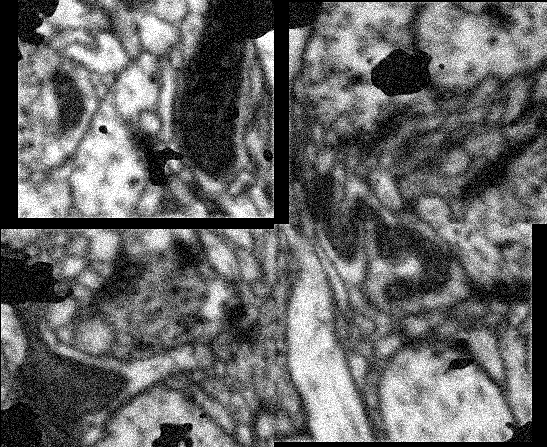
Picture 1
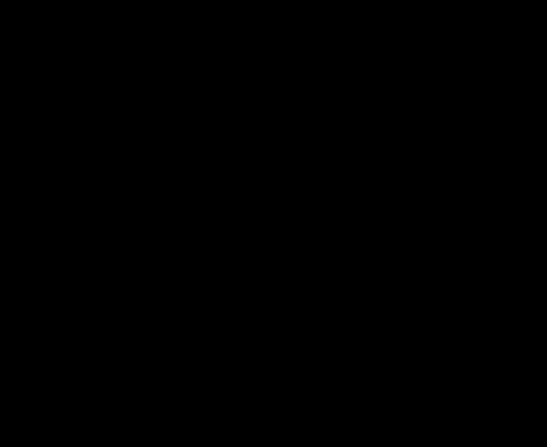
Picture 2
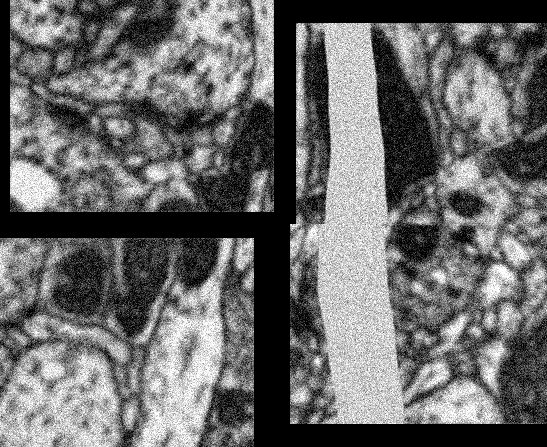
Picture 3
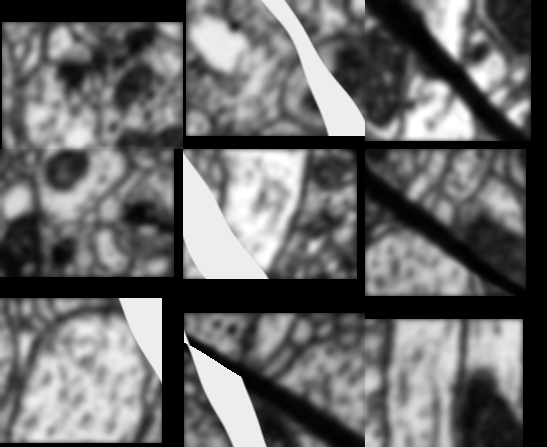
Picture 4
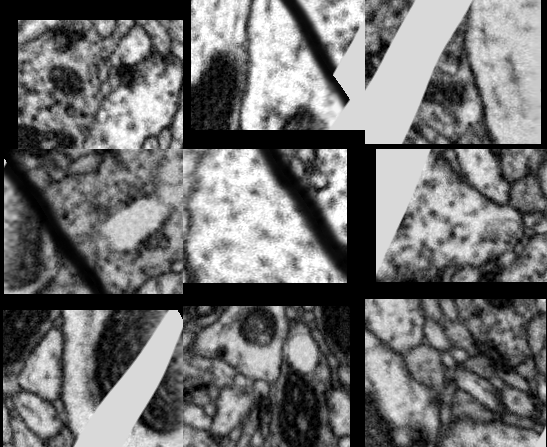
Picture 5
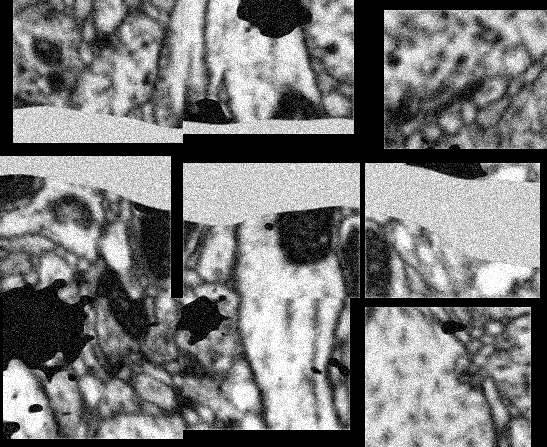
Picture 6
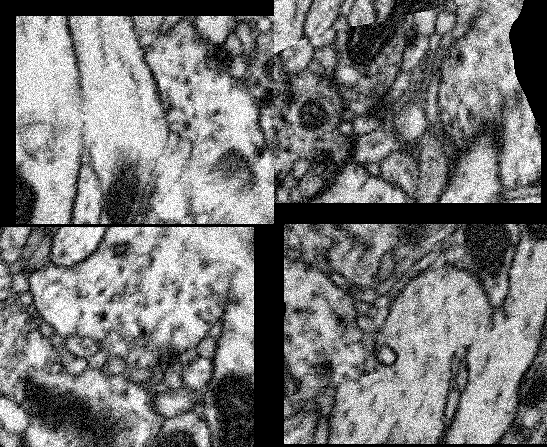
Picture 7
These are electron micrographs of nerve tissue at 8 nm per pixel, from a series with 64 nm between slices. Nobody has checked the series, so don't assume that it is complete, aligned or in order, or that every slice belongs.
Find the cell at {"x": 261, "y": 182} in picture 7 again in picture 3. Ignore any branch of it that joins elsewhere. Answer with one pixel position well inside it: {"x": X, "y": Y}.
{"x": 472, "y": 201}

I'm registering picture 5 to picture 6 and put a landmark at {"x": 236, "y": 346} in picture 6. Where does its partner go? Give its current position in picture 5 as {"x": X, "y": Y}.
{"x": 458, "y": 60}

